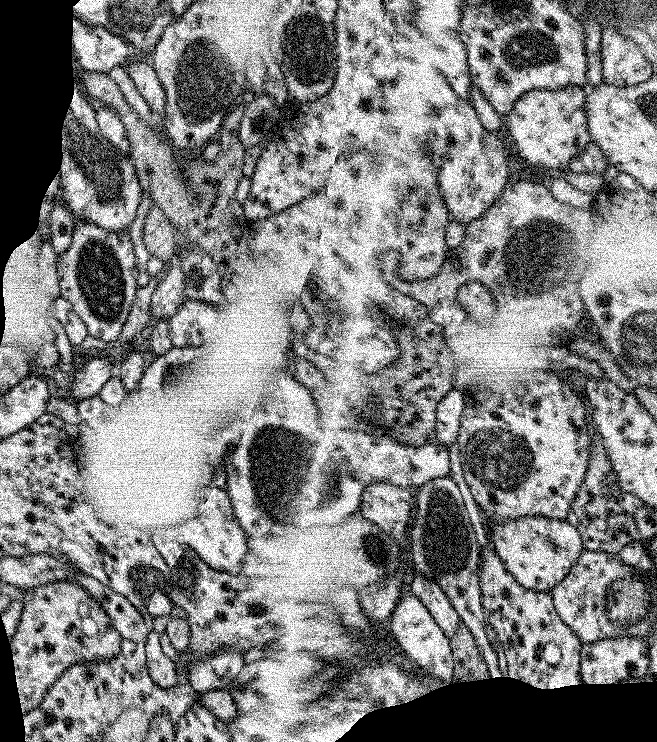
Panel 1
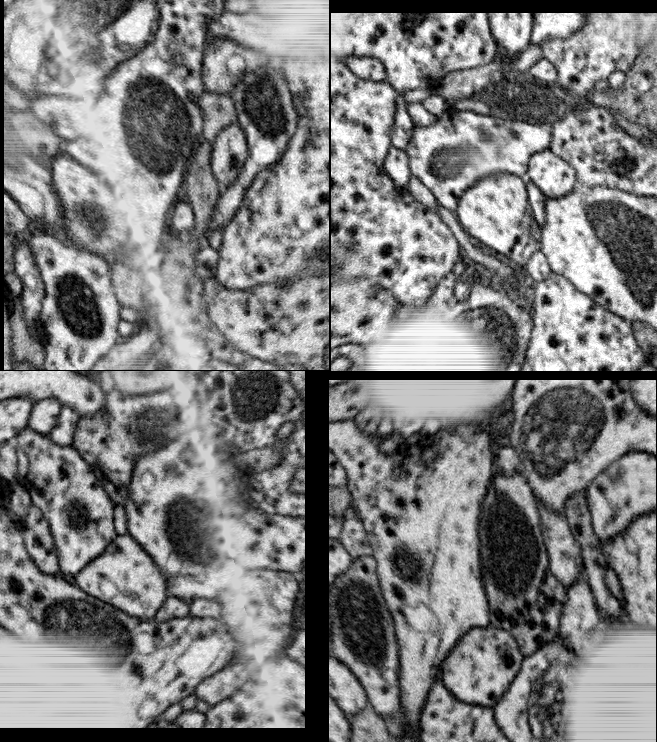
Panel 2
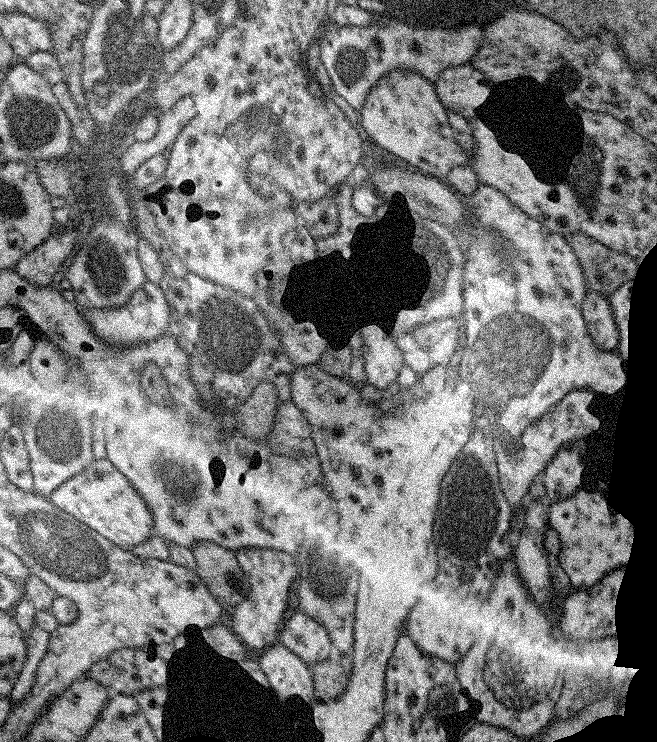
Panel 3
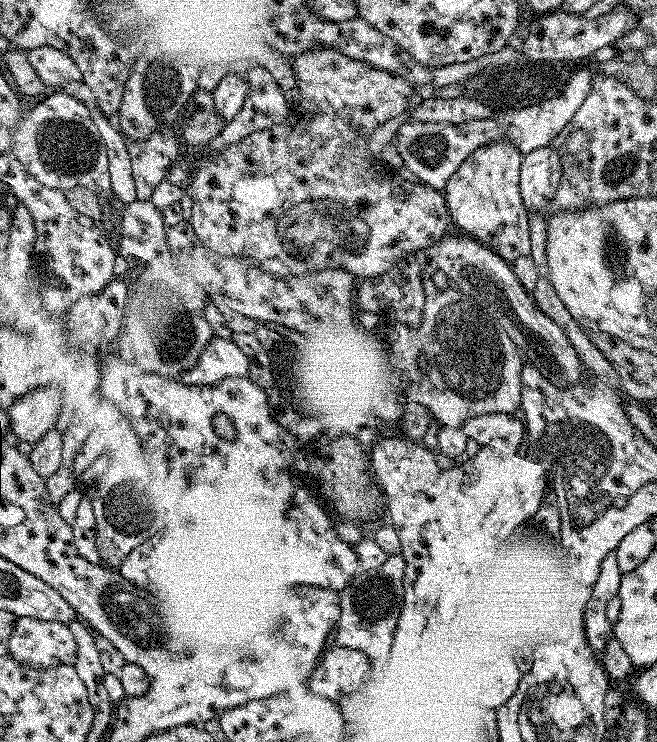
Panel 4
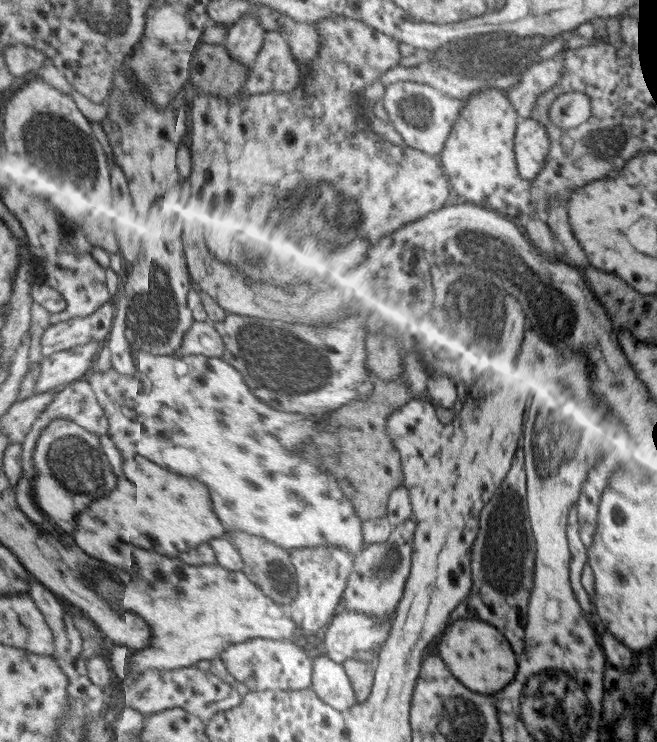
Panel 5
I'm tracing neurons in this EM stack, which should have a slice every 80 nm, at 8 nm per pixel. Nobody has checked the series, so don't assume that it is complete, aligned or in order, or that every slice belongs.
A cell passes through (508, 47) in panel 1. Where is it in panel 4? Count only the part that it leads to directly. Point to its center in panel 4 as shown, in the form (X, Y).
(433, 151)

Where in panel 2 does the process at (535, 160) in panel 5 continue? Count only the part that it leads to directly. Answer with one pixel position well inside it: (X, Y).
(553, 176)

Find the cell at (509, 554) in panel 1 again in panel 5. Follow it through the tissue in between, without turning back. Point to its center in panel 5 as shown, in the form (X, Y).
(479, 657)

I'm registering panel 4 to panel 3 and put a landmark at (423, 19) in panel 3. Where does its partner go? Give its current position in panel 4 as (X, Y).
(524, 98)

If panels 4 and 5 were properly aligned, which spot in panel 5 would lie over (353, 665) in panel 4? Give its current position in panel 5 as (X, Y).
(356, 635)

